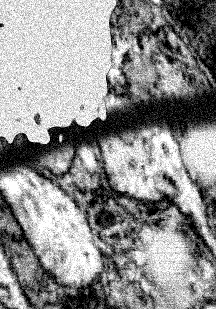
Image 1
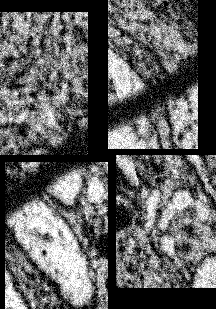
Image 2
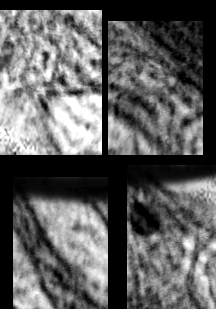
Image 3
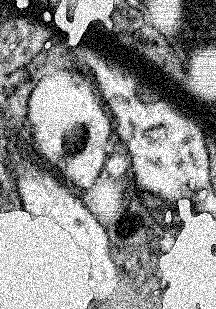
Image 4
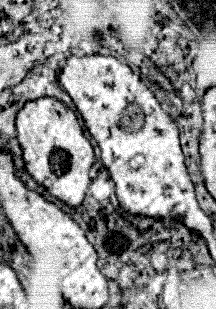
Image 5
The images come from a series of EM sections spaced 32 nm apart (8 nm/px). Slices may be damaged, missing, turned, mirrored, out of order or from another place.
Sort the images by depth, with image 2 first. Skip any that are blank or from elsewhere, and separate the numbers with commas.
2, 3, 5, 4, 1

